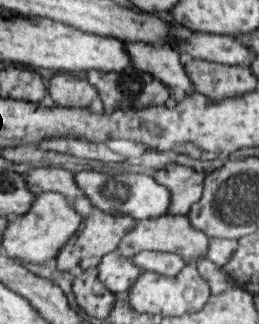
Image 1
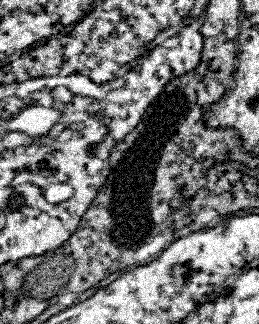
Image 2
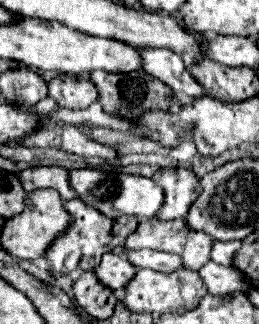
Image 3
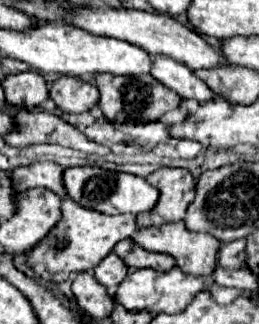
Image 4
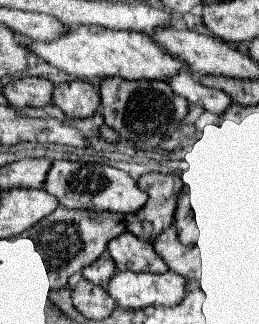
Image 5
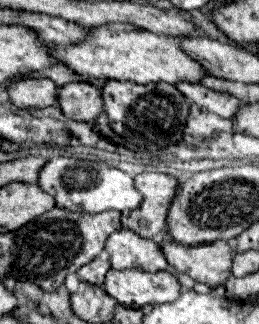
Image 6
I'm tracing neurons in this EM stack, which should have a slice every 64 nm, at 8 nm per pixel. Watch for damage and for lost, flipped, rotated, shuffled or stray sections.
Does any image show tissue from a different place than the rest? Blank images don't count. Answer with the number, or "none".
2

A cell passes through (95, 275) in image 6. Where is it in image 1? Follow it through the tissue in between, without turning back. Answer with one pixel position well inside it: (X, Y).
(118, 274)

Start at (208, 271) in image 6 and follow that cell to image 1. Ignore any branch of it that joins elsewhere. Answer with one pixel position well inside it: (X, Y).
(168, 234)

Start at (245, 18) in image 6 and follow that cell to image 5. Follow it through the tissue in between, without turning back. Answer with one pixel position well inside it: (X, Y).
(258, 14)

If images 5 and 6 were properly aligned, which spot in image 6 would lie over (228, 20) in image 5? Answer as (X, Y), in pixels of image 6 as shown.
(228, 20)

